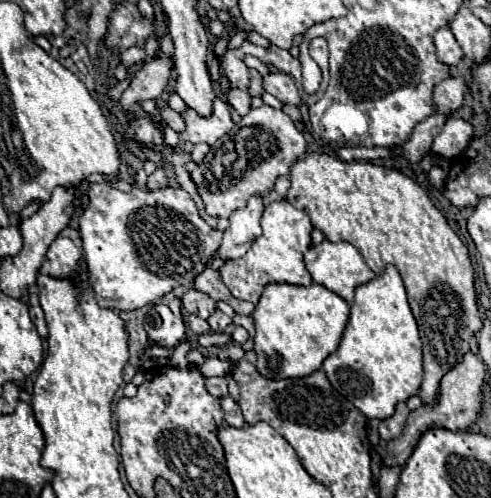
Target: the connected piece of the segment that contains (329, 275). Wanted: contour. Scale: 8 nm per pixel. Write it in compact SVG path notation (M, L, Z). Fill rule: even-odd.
M322 241L320 245L312 245L306 253L304 253L304 263L306 263L306 269L308 273L312 275L312 281L314 283L320 283L324 287L328 287L330 291L334 291L336 295L340 295L348 305L354 301L354 289L362 283L368 283L370 279L374 279L376 275L368 269L368 265L364 263L360 251L346 243L346 241L338 241L338 243L332 243L332 241Z

